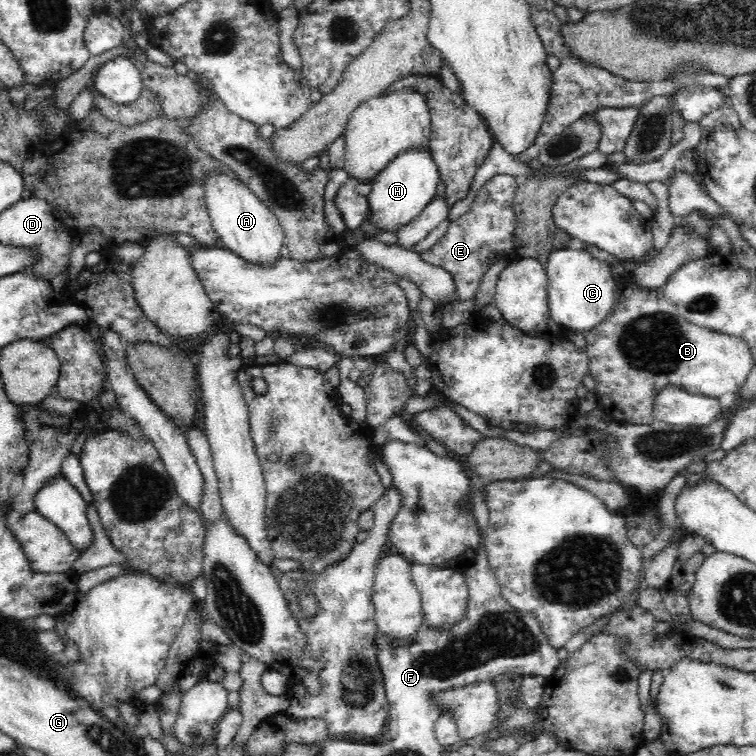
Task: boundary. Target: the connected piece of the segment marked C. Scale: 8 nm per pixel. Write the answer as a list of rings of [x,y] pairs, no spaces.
[[[580,249],[553,250],[545,262],[548,278],[548,306],[553,325],[585,332],[600,324],[614,306],[617,278],[606,261],[596,259]]]

